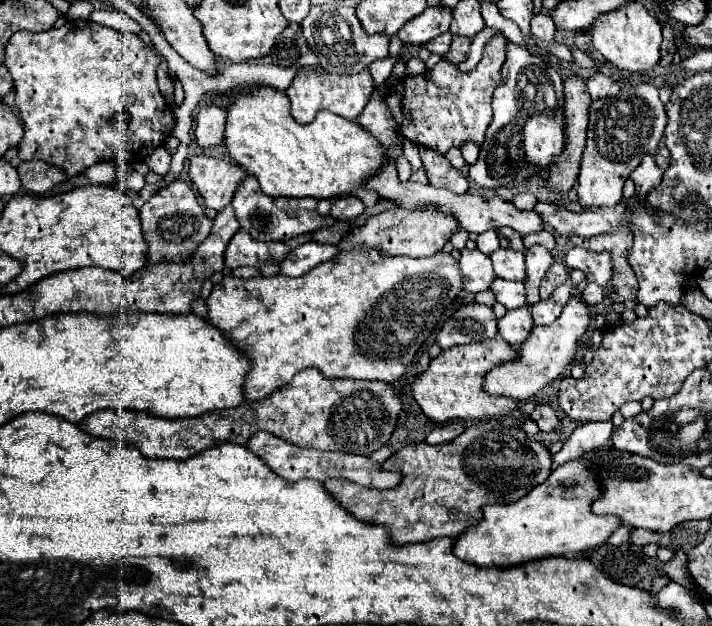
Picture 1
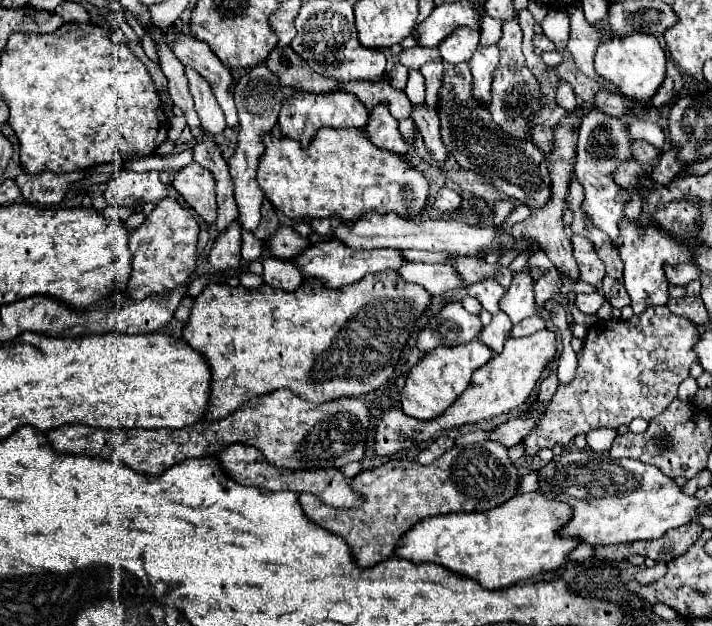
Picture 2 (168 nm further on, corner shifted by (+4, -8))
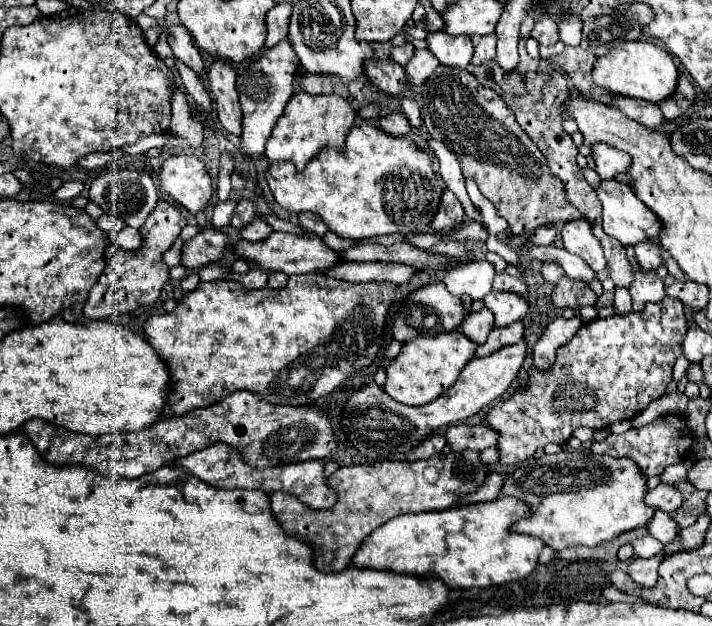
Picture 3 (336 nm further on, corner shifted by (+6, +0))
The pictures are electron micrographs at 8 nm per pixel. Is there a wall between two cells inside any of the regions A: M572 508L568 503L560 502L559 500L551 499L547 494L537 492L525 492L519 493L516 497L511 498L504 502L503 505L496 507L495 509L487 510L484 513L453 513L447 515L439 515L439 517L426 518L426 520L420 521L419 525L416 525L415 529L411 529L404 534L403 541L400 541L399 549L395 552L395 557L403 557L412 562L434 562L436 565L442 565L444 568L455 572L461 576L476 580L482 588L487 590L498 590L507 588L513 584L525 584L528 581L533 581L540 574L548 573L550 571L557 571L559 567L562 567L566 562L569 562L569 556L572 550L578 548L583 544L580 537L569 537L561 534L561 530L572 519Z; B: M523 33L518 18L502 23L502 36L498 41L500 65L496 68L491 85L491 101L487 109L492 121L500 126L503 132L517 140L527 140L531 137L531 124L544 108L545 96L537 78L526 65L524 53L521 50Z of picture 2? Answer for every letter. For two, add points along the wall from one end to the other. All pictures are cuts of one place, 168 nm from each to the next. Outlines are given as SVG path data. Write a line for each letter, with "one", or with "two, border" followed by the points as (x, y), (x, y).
A: one
B: one

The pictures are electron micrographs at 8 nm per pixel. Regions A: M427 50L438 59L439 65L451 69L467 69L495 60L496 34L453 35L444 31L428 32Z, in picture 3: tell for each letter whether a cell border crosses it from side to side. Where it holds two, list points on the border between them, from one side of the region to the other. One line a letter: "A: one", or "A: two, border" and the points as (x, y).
A: two, border (470, 35), (472, 45), (471, 64)

